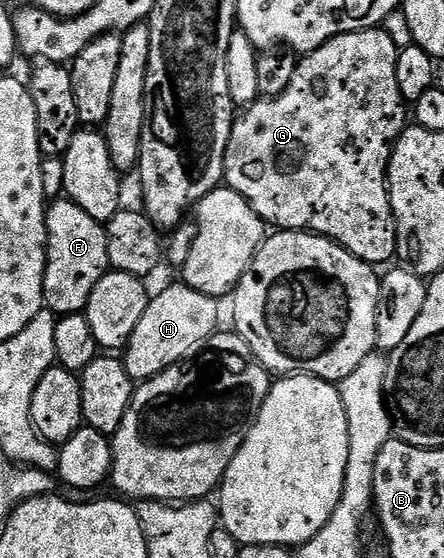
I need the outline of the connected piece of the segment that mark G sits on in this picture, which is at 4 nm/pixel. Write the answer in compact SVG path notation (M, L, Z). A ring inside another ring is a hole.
M369 27L366 31L343 33L327 41L319 49L308 52L298 62L295 77L291 77L291 85L287 85L282 95L278 95L276 99L262 98L252 107L240 112L227 145L224 182L248 201L251 209L255 209L260 219L264 219L266 224L274 228L323 235L338 243L340 247L346 247L352 255L359 257L364 263L380 265L387 262L389 258L392 260L397 253L397 222L389 200L389 158L393 156L394 143L407 126L405 120L407 104L399 93L399 81L395 78L398 50L395 41L391 41L389 34L381 27Z

